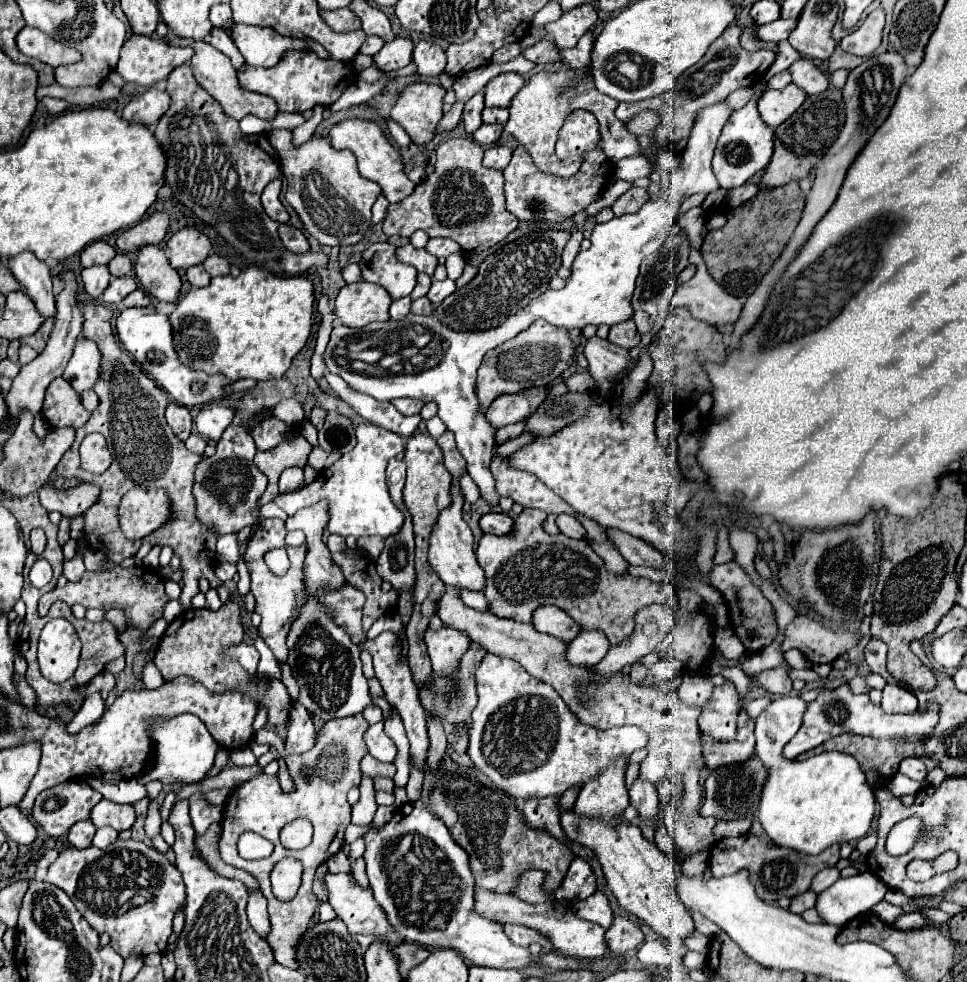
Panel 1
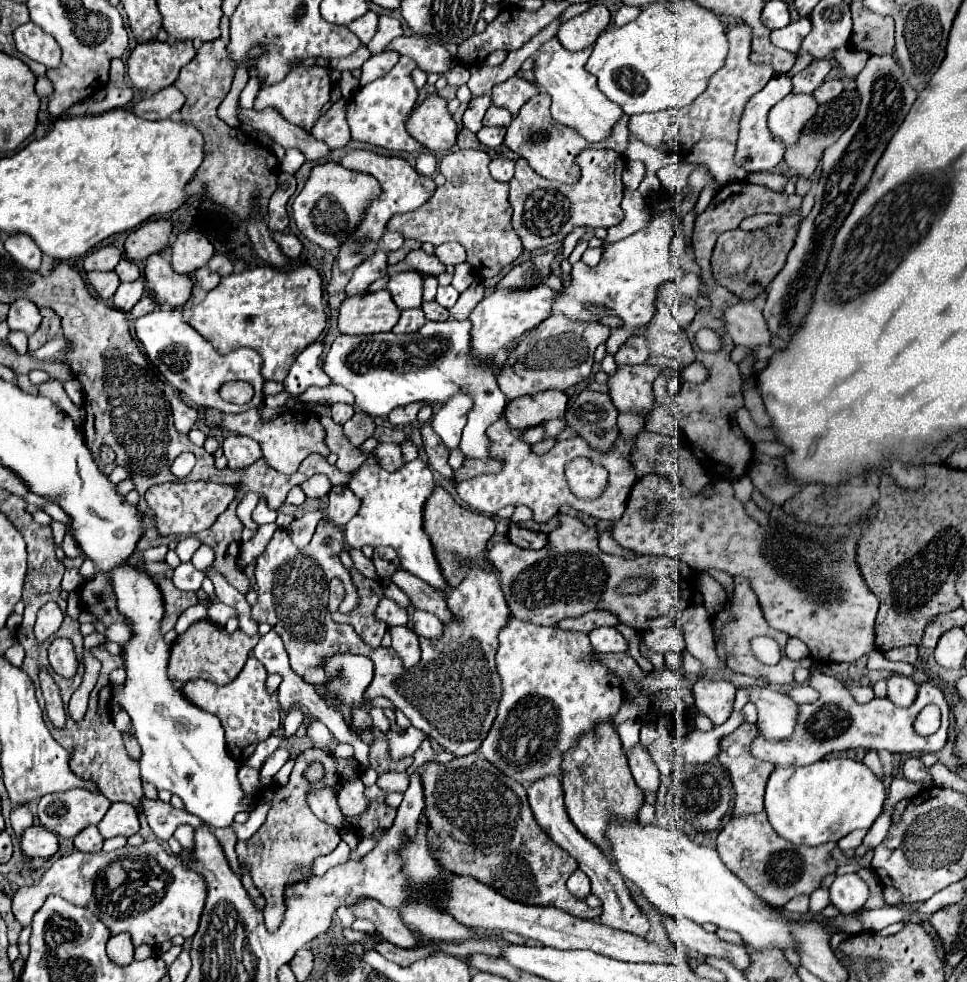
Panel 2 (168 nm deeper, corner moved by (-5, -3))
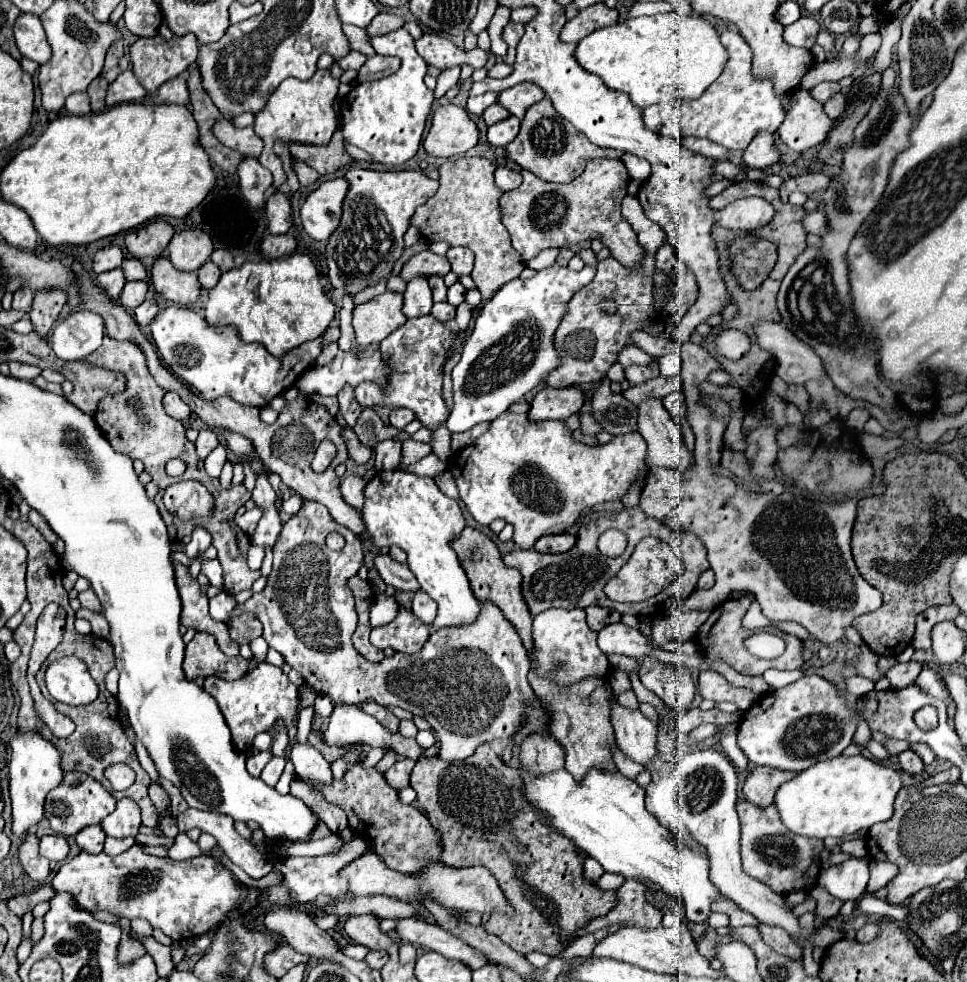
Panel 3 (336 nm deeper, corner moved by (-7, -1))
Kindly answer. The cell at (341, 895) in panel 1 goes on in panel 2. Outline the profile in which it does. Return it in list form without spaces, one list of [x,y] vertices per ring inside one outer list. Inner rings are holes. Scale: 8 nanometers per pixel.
[[[363,899],[363,903],[353,903],[347,909],[355,915],[355,919],[371,921],[377,929],[377,935],[389,943],[395,943],[397,947],[415,947],[417,937],[401,921],[399,911],[391,911],[389,907],[375,903],[375,899]]]

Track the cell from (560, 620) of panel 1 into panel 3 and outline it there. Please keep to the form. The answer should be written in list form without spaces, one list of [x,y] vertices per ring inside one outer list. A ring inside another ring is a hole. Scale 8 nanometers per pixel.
[[[587,607],[585,613],[587,613],[587,625],[593,631],[601,631],[605,625],[621,621],[621,613],[613,609],[605,609],[605,607]]]

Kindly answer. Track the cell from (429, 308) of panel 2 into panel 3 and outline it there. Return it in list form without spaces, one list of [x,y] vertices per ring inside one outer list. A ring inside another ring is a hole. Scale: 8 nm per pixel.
[[[435,303],[433,305],[433,313],[431,313],[435,319],[447,323],[451,319],[455,319],[455,307],[449,305],[449,303]]]

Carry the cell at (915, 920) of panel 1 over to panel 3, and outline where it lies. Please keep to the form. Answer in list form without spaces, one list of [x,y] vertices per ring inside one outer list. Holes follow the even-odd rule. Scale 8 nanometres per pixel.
[[[865,923],[859,931],[857,931],[857,941],[871,941],[875,935],[877,935],[877,931],[879,931],[879,927],[875,925],[875,923]]]

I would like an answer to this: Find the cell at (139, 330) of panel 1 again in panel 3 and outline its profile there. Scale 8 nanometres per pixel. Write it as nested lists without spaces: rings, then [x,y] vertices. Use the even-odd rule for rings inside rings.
[[[171,305],[161,311],[149,327],[163,363],[171,367],[177,377],[185,379],[185,383],[191,385],[203,399],[227,395],[241,405],[253,407],[269,405],[271,399],[295,385],[295,381],[315,365],[323,345],[323,337],[317,337],[283,357],[273,357],[261,343],[241,341],[233,325],[209,325],[203,315],[181,305]]]

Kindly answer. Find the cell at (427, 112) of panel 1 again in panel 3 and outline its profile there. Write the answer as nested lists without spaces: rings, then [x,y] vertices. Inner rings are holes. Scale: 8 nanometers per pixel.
[[[449,103],[435,109],[423,147],[431,157],[449,159],[467,153],[477,145],[477,141],[479,129],[467,109]]]

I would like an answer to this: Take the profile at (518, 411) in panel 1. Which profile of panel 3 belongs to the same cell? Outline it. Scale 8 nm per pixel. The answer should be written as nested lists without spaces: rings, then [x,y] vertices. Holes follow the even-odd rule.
[[[563,387],[541,389],[531,405],[529,417],[533,421],[547,421],[547,419],[569,419],[583,407],[585,395],[577,387]]]

